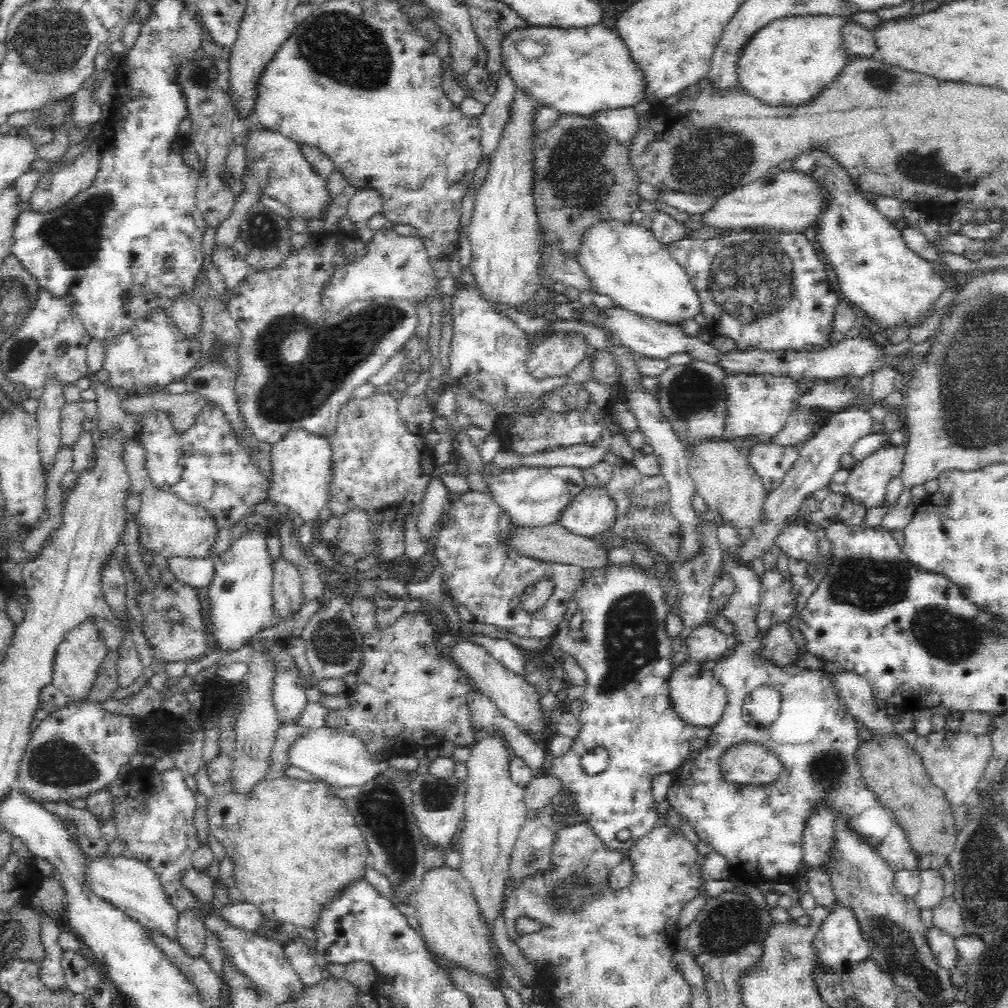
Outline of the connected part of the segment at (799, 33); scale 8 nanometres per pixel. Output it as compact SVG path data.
M788 16L773 21L756 32L739 58L739 74L742 89L750 96L766 102L768 106L804 106L814 96L822 94L826 86L847 66L847 51L844 45L843 25L840 16Z

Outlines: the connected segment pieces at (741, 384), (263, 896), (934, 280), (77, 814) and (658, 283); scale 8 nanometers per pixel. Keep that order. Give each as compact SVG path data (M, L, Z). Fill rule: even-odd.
M730 375L724 379L727 398L727 417L723 438L728 441L743 439L744 437L776 436L794 406L794 398L798 392L808 390L814 381L798 383L790 377L772 377L770 375Z
M271 776L262 780L258 786L247 792L245 795L232 795L225 793L224 795L215 795L207 802L207 820L210 832L218 839L218 842L224 847L226 857L233 863L233 878L235 879L235 887L244 895L245 900L250 901L259 910L280 922L293 927L294 925L302 926L313 930L319 926L320 915L323 914L323 908L331 906L336 899L339 899L344 890L355 883L357 880L365 878L366 865L372 866L372 857L370 856L367 842L365 841L362 831L356 826L355 818L348 810L347 804L334 793L331 786L324 782L302 782L294 778L284 776Z
M808 150L800 154L791 166L799 169L800 172L818 176L820 180L823 180L823 184L828 184L834 193L830 207L819 216L819 222L816 224L816 242L821 245L821 252L824 253L827 262L836 273L838 293L848 299L853 306L857 306L859 310L864 310L873 322L882 328L896 330L902 326L908 326L908 328L920 326L924 314L934 306L934 302L944 292L948 292L948 284L932 269L930 262L906 246L901 235L901 226L891 223L880 213L873 201L854 184L848 176L847 169L838 160L832 160L830 154L822 150Z
M68 802L44 803L42 804L52 814L63 821L73 821L76 826L77 840L82 844L83 851L87 852L91 859L104 858L104 852L108 850L108 842L102 838L100 827L101 820L92 814L92 811L74 808Z
M604 221L590 227L582 239L583 246L574 257L587 272L596 293L607 295L623 309L656 322L678 325L700 314L700 296L696 293L696 286L692 284L691 277L683 265L672 258L666 245L656 240L649 229L640 227L636 222L624 224L618 221Z

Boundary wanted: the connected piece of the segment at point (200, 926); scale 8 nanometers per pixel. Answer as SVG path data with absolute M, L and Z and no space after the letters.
M199 904L179 912L177 922L179 945L190 955L203 956L206 928L200 913Z

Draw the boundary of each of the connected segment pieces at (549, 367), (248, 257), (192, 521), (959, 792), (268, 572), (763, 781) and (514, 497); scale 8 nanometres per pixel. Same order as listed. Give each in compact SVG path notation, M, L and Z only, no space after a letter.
M554 333L544 336L534 352L528 352L525 370L536 380L566 376L584 356L586 341L580 333Z
M261 202L256 203L248 211L246 218L242 221L240 234L232 246L236 251L236 256L247 267L248 273L274 271L280 263L283 263L291 255L291 252L294 250L290 245L292 232L286 221L286 219L275 214Z
M127 440L127 446L123 452L123 459L128 462L128 476L132 482L132 492L140 495L140 512L137 520L139 536L137 544L146 548L152 555L161 554L167 560L175 558L210 558L210 548L216 540L219 526L216 518L208 513L207 509L199 505L188 504L182 501L178 495L168 490L158 489L151 476L147 474L146 461L142 443L139 440Z
M946 728L939 732L931 732L924 737L918 737L914 749L923 760L930 781L944 791L951 807L960 807L968 800L972 790L977 787L991 754L993 744L990 733L950 732Z
M256 526L254 530L244 532L224 554L211 558L215 572L206 588L206 596L209 599L212 635L220 651L238 650L257 633L273 626L272 582L275 560L270 557L266 547L268 530L264 526Z
M746 743L730 747L720 759L726 781L740 785L766 785L779 779L783 764L769 748Z
M569 466L500 469L484 481L488 493L496 498L496 503L510 516L512 523L522 528L558 525L560 516L564 516L576 496L587 488L582 469Z

